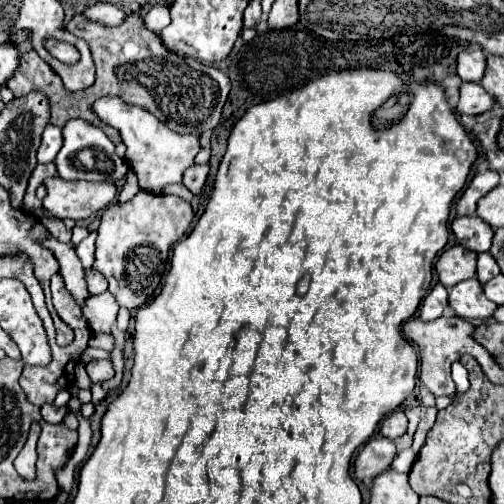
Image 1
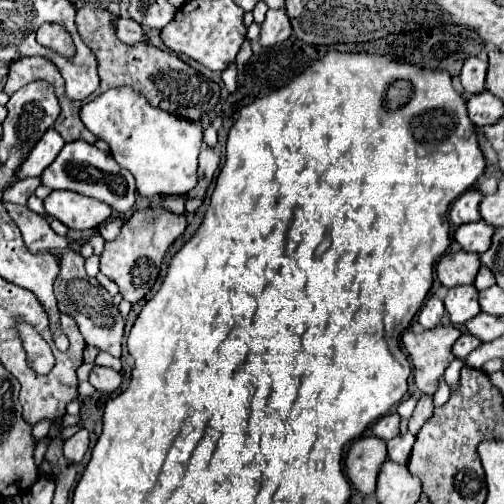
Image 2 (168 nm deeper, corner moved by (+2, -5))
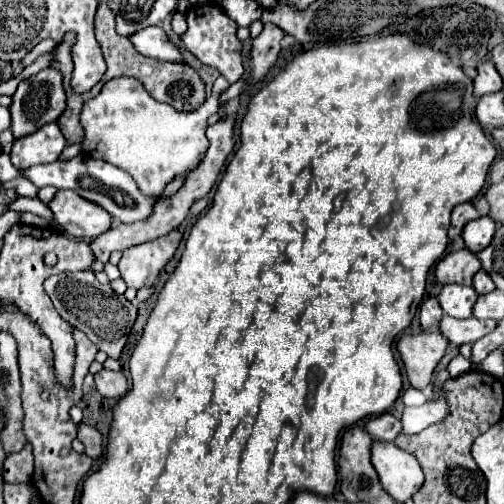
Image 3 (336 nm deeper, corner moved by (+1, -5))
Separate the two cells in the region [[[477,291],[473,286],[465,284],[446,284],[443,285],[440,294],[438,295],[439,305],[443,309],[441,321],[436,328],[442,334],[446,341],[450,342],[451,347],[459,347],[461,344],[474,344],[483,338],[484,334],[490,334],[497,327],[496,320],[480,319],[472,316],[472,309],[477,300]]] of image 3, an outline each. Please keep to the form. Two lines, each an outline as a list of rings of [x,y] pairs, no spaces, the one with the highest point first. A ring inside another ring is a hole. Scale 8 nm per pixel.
[[[457,283],[443,285],[438,295],[439,305],[441,305],[444,315],[458,319],[469,318],[472,315],[477,298],[477,291],[472,285],[466,286]]]
[[[442,315],[441,321],[436,328],[451,347],[459,347],[461,344],[474,344],[483,338],[484,334],[490,334],[497,327],[496,320],[480,319],[470,316],[458,319],[452,316]]]

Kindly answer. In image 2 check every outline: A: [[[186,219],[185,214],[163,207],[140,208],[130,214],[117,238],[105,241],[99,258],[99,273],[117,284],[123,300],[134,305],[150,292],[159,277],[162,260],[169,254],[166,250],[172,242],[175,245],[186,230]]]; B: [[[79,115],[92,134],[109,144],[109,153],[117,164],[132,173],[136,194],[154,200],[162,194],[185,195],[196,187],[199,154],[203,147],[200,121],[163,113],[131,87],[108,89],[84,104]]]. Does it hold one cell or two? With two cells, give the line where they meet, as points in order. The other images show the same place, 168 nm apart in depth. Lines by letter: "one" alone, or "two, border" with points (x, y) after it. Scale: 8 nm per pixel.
A: one
B: one

